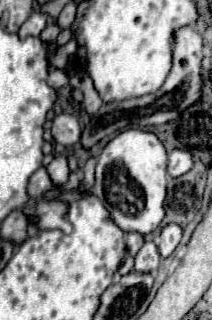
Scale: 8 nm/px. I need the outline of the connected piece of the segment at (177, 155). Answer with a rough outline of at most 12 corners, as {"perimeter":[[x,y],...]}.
{"perimeter":[[175,149],[169,155],[167,173],[181,177],[193,167],[191,153]]}

